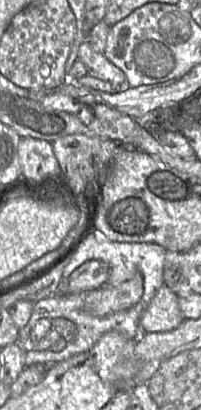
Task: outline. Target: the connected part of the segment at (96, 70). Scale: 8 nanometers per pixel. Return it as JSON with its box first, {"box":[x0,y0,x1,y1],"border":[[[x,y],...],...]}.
{"box":[78,40,126,85],"border":[[[88,40],[80,45],[78,58],[85,65],[87,75],[116,85],[126,82],[123,71],[112,64],[103,54],[94,51]]]}

